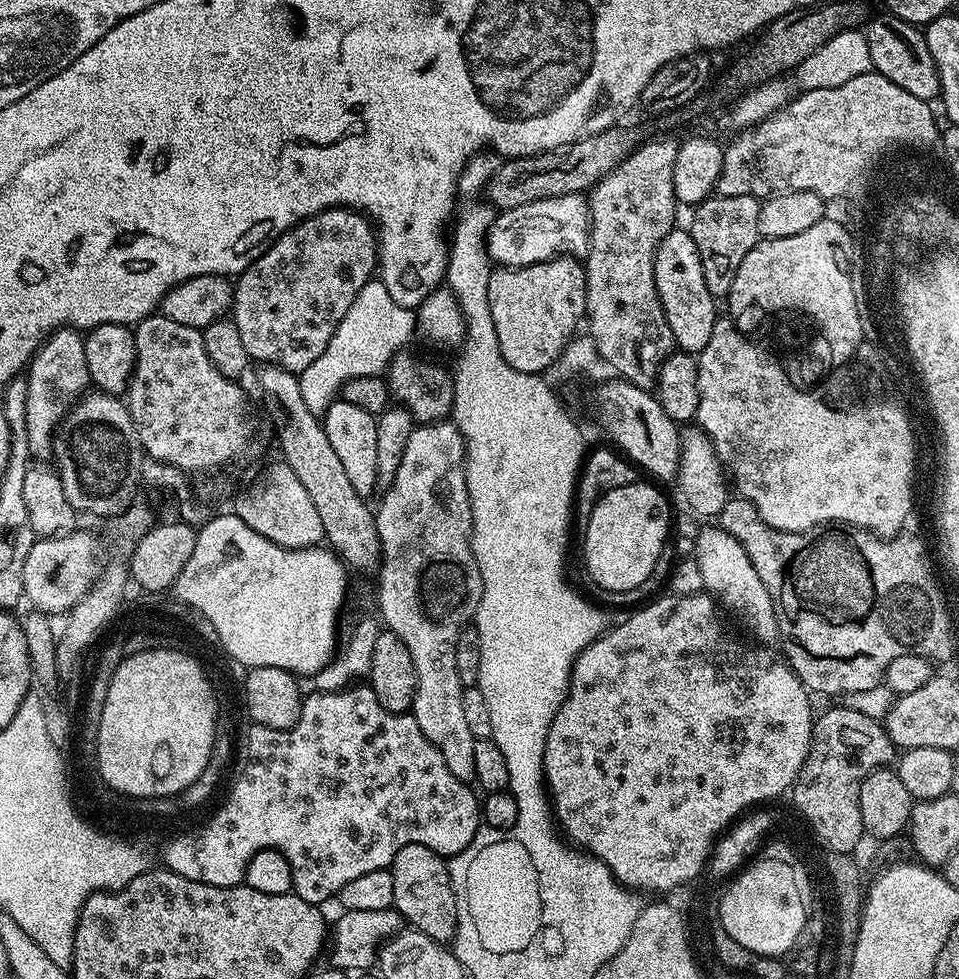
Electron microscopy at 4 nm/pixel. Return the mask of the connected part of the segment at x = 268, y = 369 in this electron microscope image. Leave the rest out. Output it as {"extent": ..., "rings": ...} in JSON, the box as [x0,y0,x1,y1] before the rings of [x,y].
{"extent":[256,364,380,573],"rings":[[[265,364],[259,369],[256,380],[260,383],[260,388],[268,396],[276,399],[278,407],[284,411],[284,421],[280,424],[280,452],[282,460],[294,470],[294,476],[302,482],[303,489],[310,494],[311,501],[314,502],[315,509],[318,510],[319,517],[322,518],[322,530],[327,547],[335,552],[345,565],[353,573],[372,572],[379,573],[380,570],[380,539],[378,538],[378,526],[376,525],[375,511],[367,508],[365,497],[359,496],[350,486],[350,478],[346,478],[346,470],[338,458],[338,453],[334,451],[334,446],[330,446],[330,438],[326,438],[326,430],[317,416],[310,414],[306,407],[306,402],[302,402],[302,390],[300,389],[300,377],[295,372],[287,372],[273,364]]]}

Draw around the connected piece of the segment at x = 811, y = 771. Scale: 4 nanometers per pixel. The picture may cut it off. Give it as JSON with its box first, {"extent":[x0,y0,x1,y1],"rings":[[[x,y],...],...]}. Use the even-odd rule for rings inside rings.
{"extent":[790,706,898,848],"rings":[[[841,706],[841,708],[828,708],[824,713],[815,717],[812,725],[812,745],[808,751],[808,757],[806,762],[802,766],[802,770],[798,774],[796,783],[792,785],[790,789],[790,800],[791,803],[800,803],[800,808],[803,808],[804,812],[808,813],[808,817],[815,824],[817,832],[824,836],[830,844],[835,848],[851,848],[852,844],[855,844],[856,839],[865,839],[866,833],[862,826],[862,810],[860,809],[860,791],[862,790],[862,782],[867,778],[870,773],[879,768],[887,768],[897,759],[898,749],[895,744],[892,743],[892,739],[888,736],[888,731],[884,729],[883,723],[874,718],[870,718],[866,714],[859,712],[857,708],[850,708],[847,706]]]}

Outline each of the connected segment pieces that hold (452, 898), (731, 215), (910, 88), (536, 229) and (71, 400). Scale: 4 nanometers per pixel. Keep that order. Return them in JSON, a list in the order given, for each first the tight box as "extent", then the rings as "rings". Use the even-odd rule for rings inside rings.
[{"extent":[391,846,460,942],"rings":[[[402,846],[391,869],[394,878],[394,908],[415,931],[439,942],[452,942],[460,921],[460,907],[450,882],[448,860],[426,846]]]},{"extent":[690,194,761,298],"rings":[[[713,194],[707,200],[695,205],[690,231],[694,244],[702,258],[702,272],[706,274],[706,286],[710,294],[717,298],[727,297],[734,278],[738,275],[738,266],[742,258],[754,250],[761,239],[758,230],[758,214],[761,201],[755,196],[722,196]]]},{"extent":[863,14,940,101],"rings":[[[891,14],[883,15],[876,16],[873,20],[871,17],[863,29],[866,46],[870,46],[870,62],[873,69],[878,74],[890,78],[894,86],[902,86],[902,90],[914,94],[914,98],[935,101],[940,94],[940,75],[924,32],[917,25],[902,18]]]},{"extent":[488,192,592,268],"rings":[[[583,192],[562,194],[558,198],[542,198],[526,206],[503,209],[488,231],[488,258],[493,265],[505,268],[530,266],[553,260],[556,256],[584,258],[590,249],[592,249],[592,216],[588,213],[588,196]]]},{"extent":[26,328,92,458],"rings":[[[60,328],[51,332],[47,340],[32,355],[32,363],[26,369],[26,434],[28,451],[33,457],[48,458],[52,455],[52,437],[60,427],[60,421],[76,401],[89,391],[92,379],[86,366],[84,336],[74,328]]]}]

